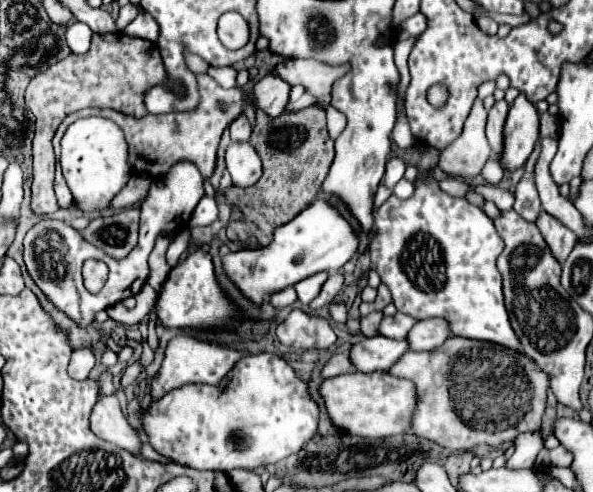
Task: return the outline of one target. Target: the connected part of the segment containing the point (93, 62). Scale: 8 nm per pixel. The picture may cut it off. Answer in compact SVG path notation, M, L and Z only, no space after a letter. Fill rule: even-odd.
M95 33L91 39L91 49L85 55L69 55L63 61L51 65L47 71L37 73L25 91L25 103L35 115L31 209L43 215L55 213L59 209L53 193L55 153L51 141L57 127L69 113L75 113L85 107L99 107L99 109L115 109L131 117L145 117L147 115L143 103L145 91L155 85L165 85L175 91L175 83L177 81L169 81L167 69L161 61L155 43L147 39L129 37L125 33L107 33L107 35Z

